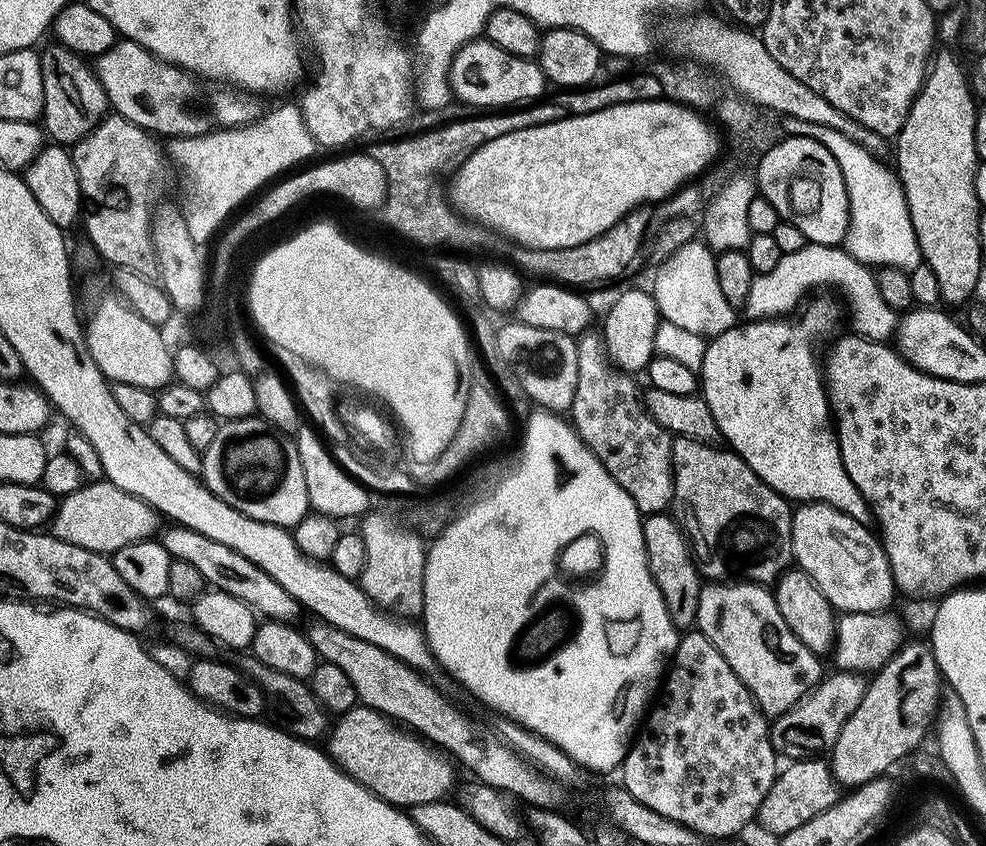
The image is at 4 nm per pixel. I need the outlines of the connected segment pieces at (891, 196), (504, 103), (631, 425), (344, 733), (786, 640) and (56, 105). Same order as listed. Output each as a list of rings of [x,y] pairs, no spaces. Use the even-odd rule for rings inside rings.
[[[785,117],[781,123],[785,135],[814,138],[818,142],[822,142],[822,146],[826,146],[826,150],[830,150],[830,154],[834,154],[834,158],[842,170],[842,178],[846,182],[850,218],[848,219],[848,234],[844,237],[843,247],[850,255],[855,260],[860,260],[869,266],[875,266],[877,269],[902,268],[911,270],[917,268],[922,263],[920,246],[914,232],[914,226],[910,222],[910,210],[904,197],[904,187],[901,186],[900,178],[895,171],[889,165],[887,168],[880,161],[881,157],[877,153],[868,152],[861,144],[846,138],[846,134],[842,134],[838,130],[820,126],[818,123],[804,122],[802,119],[790,119],[788,117]]]
[[[487,38],[471,40],[457,50],[448,67],[448,82],[453,97],[464,104],[473,104],[476,110],[508,110],[513,106],[524,106],[539,101],[546,89],[544,72],[535,59],[512,56]]]
[[[585,330],[576,340],[578,386],[570,409],[570,423],[582,442],[602,462],[602,466],[634,498],[641,517],[669,511],[672,503],[672,432],[663,428],[648,412],[631,375],[620,371],[608,358],[599,331]]]
[[[357,706],[339,717],[340,720],[331,725],[326,737],[326,751],[332,761],[349,776],[357,780],[364,788],[368,788],[379,800],[385,800],[401,810],[411,810],[417,804],[429,804],[435,800],[443,800],[452,788],[453,761],[441,749],[429,741],[397,726],[387,716],[375,712],[372,708]]]
[[[708,582],[701,587],[695,627],[730,662],[730,670],[750,690],[760,711],[775,718],[800,701],[806,685],[817,683],[821,675],[817,653],[810,651],[786,626],[775,595],[769,589],[767,592],[763,583],[728,583]]]
[[[52,42],[45,52],[39,53],[39,57],[42,66],[42,82],[44,83],[42,127],[47,139],[61,146],[77,144],[82,138],[86,138],[86,134],[94,131],[104,121],[105,116],[109,115],[110,105],[106,90],[96,76],[95,67],[85,57],[79,56],[77,52],[71,52],[65,44]]]

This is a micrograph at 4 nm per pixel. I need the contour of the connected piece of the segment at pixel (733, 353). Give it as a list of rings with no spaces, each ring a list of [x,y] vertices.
[[[819,296],[812,298],[817,300],[809,299],[799,309],[796,315],[800,316],[765,318],[743,322],[744,324],[740,322],[720,336],[711,337],[704,350],[698,380],[702,385],[702,397],[709,404],[719,435],[729,440],[727,443],[731,451],[747,462],[750,470],[754,470],[763,484],[769,484],[789,501],[829,504],[864,522],[870,516],[868,503],[862,498],[862,494],[858,494],[858,486],[850,482],[844,469],[840,444],[836,440],[834,421],[828,406],[822,364],[819,359],[816,361],[816,348],[812,345],[827,336],[837,335],[841,305],[836,305],[828,296]]]

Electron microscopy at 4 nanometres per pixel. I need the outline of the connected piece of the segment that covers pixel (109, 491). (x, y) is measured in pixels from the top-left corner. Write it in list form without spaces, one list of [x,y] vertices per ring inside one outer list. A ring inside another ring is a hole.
[[[101,478],[81,483],[80,488],[74,490],[74,494],[63,497],[55,505],[54,515],[50,520],[50,532],[62,542],[82,546],[82,550],[111,554],[122,546],[155,537],[161,527],[160,523],[162,524],[160,513],[146,501],[140,500],[134,494],[126,494],[126,490]]]

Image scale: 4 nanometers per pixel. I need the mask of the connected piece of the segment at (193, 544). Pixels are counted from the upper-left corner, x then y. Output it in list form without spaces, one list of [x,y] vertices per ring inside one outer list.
[[[179,526],[168,527],[172,528],[166,529],[167,527],[165,527],[159,533],[160,544],[171,554],[173,560],[190,562],[190,566],[194,566],[194,570],[198,570],[198,574],[202,574],[205,585],[246,602],[251,606],[253,612],[261,617],[285,622],[295,621],[296,612],[298,613],[295,598],[286,590],[282,590],[282,586],[278,586],[278,582],[274,582],[274,578],[270,578],[270,574],[266,574],[266,570],[254,566],[254,562],[250,562],[250,558],[242,558],[242,554],[238,554],[238,550],[230,550],[230,546],[222,546],[222,542],[214,542],[210,538],[206,538],[206,534],[198,534],[198,530]]]

